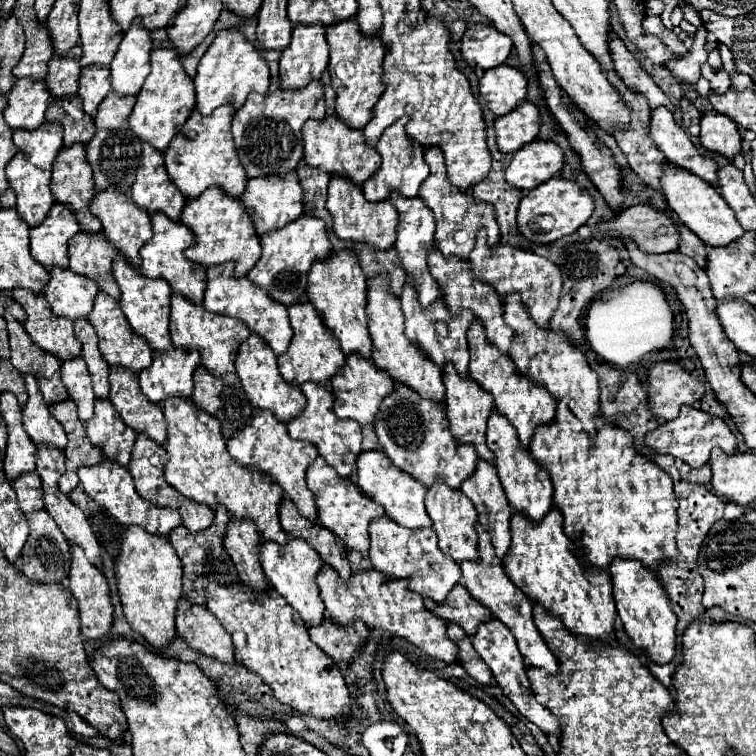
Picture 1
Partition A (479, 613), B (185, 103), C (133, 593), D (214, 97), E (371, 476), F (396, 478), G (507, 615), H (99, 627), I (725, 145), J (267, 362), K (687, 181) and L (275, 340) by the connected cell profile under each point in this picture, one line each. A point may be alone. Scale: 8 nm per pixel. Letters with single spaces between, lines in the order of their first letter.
A
B
C
D
E F
G
H
I
J
K
L

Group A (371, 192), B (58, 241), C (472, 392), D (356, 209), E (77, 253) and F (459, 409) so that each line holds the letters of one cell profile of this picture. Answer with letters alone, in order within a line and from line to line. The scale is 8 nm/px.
A
B
C F
D
E

